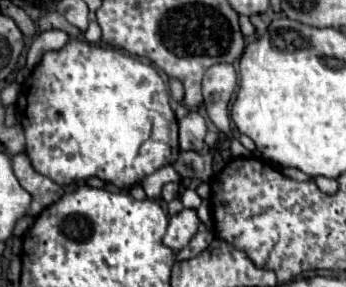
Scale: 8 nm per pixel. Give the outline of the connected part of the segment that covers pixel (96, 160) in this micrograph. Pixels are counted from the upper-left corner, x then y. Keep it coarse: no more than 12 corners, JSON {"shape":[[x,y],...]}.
{"shape":[[71,40],[23,82],[33,168],[129,188],[179,156],[157,70]]}

